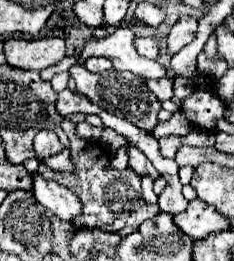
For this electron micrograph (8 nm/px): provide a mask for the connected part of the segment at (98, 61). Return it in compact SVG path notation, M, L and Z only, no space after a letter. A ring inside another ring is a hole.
M87 58L85 68L91 70L91 72L103 72L103 70L111 68L111 60L107 60L107 58Z

